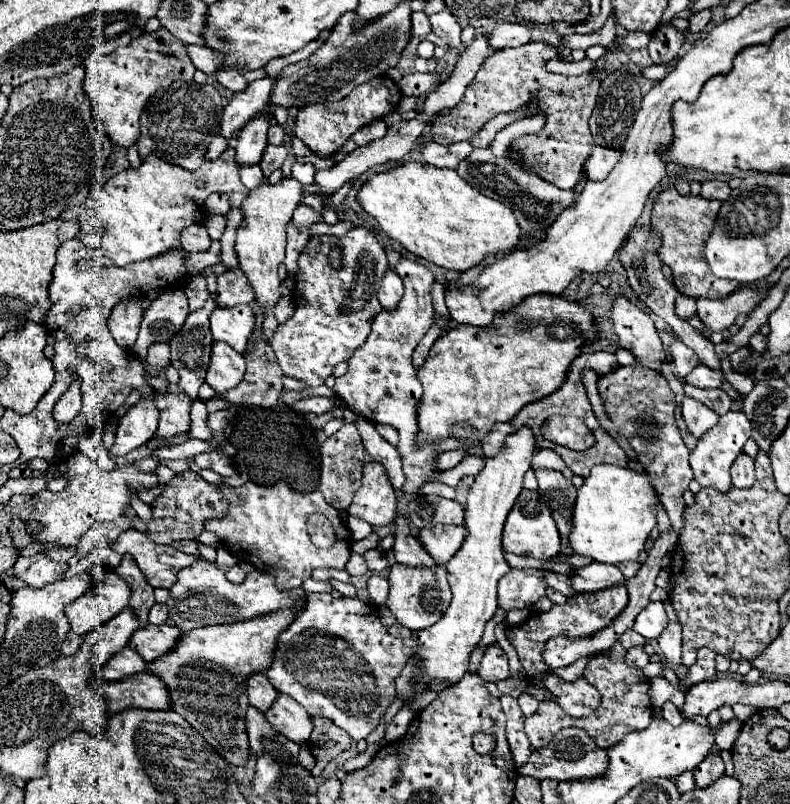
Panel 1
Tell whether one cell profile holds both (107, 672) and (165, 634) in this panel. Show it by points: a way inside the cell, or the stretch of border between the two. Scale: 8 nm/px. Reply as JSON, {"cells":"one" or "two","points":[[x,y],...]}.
{"cells":"two","points":[[128,646],[130,647],[130,649],[133,649],[136,653],[139,653],[140,657],[142,657],[142,659],[144,659],[144,661],[147,664]]}

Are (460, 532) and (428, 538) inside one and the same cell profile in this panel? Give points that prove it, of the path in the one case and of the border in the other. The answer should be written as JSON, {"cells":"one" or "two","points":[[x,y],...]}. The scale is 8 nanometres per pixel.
{"cells":"one","points":[[431,541]]}

